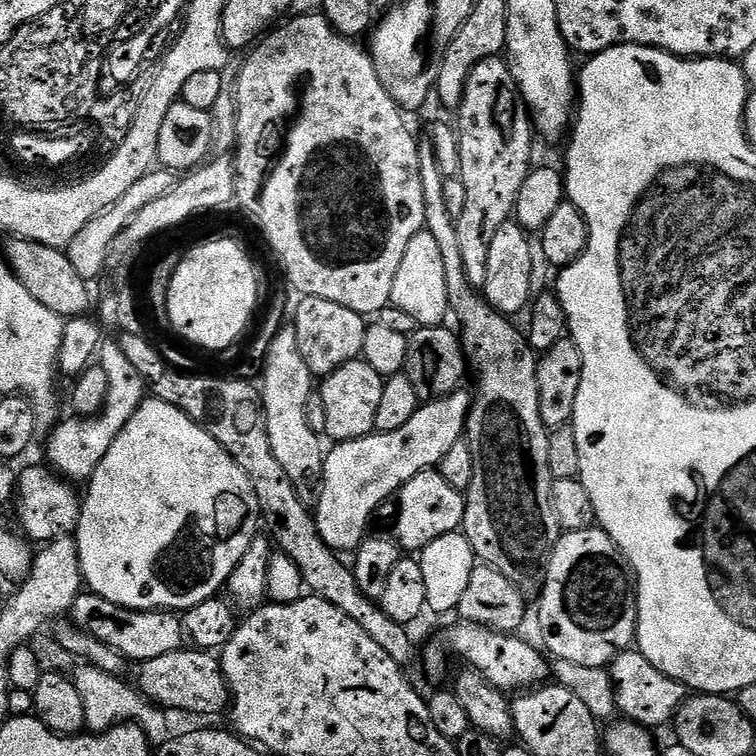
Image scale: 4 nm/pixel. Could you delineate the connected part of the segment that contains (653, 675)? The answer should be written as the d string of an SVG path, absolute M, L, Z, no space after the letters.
M635 647L619 652L609 670L618 693L618 712L625 721L638 724L641 728L657 730L663 724L671 725L676 712L686 699L686 689L674 678L662 674Z

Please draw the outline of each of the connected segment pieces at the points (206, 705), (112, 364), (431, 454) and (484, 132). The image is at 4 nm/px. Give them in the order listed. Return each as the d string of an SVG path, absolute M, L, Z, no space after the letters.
M181 650L162 654L162 658L150 658L139 665L140 673L134 679L140 695L153 704L176 712L193 712L196 716L216 716L230 708L228 679L219 659L208 650Z
M105 339L101 343L98 367L106 370L106 378L110 382L110 390L103 410L97 416L71 418L72 420L64 420L61 424L59 421L51 429L52 437L48 440L49 461L47 460L47 463L59 475L72 482L91 480L94 470L98 470L98 462L106 458L106 450L114 446L114 438L122 434L130 418L134 418L134 412L138 410L138 406L142 406L142 402L146 399L146 385L142 374L138 374L138 369L126 358L126 350L122 350L119 339Z
M457 390L440 400L430 400L421 403L420 409L402 426L402 430L393 432L376 432L371 436L363 436L357 440L341 440L335 445L336 448L327 453L324 458L324 479L319 485L320 501L314 504L314 515L320 536L337 553L351 553L359 548L365 536L369 535L368 523L372 515L387 502L395 497L400 488L410 478L414 478L419 472L425 472L427 468L436 468L440 459L448 450L465 435L468 426L468 414L472 411L473 397Z
M491 56L474 66L466 82L458 115L460 121L454 124L460 142L458 179L462 186L466 186L466 206L462 214L455 217L455 222L462 266L472 287L480 290L486 282L490 242L502 227L502 222L513 219L522 182L526 182L534 167L534 125L507 59Z

